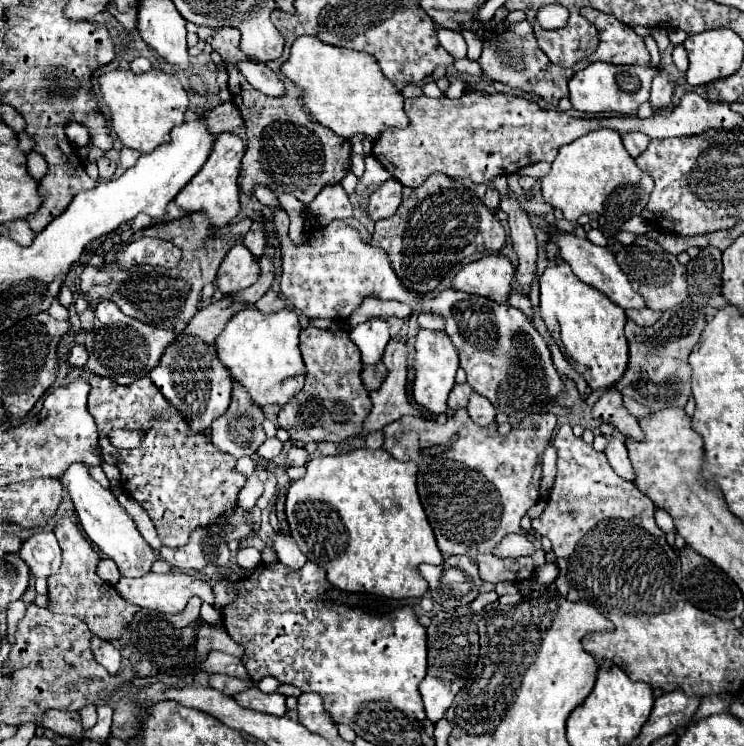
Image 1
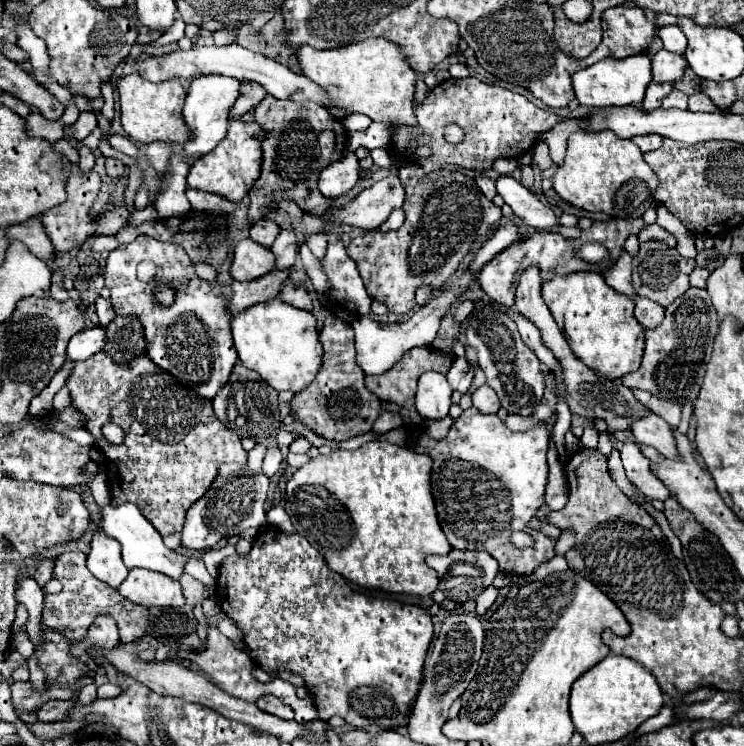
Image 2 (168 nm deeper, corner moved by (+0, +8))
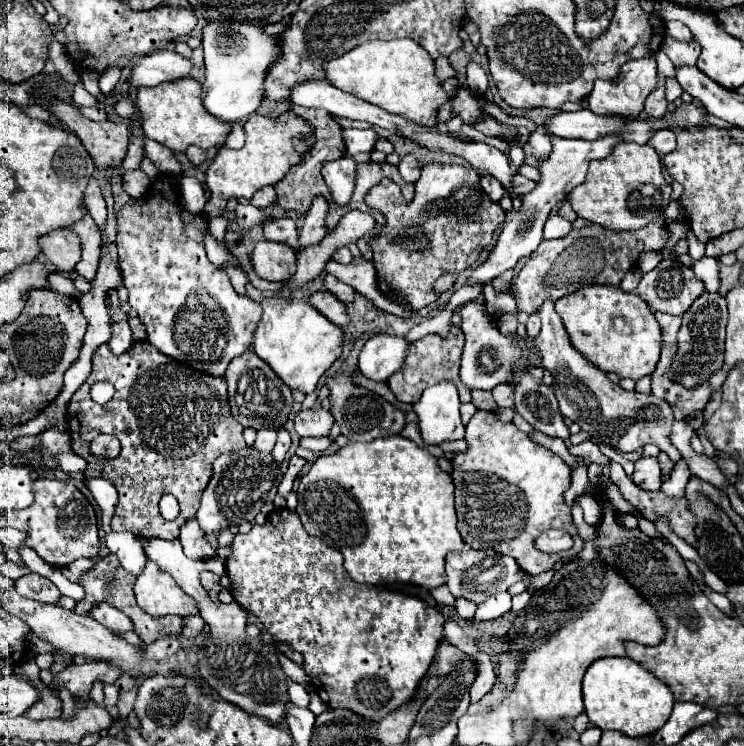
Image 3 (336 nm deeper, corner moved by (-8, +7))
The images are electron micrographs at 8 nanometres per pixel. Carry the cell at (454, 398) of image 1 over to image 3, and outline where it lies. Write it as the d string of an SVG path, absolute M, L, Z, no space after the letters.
M467 302L461 308L461 320L463 320L461 330L465 334L465 348L463 348L463 356L461 356L461 382L471 390L475 390L475 388L491 390L497 384L511 382L513 358L517 358L521 354L521 348L533 346L531 338L517 336L517 342L515 342L515 338L507 338L507 336L499 334L497 318L487 314L483 304L479 304L479 302Z

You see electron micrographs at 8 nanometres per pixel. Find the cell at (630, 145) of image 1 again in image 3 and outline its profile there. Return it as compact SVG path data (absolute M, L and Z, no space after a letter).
M659 130L657 134L651 136L649 144L651 144L659 154L667 154L667 152L675 150L675 132L671 132L671 130Z

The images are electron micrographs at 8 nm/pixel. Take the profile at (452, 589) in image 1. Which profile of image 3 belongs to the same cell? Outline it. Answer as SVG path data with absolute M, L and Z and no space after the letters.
M465 548L463 552L449 552L445 558L447 588L455 598L467 598L475 604L485 602L489 596L507 590L511 584L523 580L523 570L511 556L497 554L493 550L473 550Z

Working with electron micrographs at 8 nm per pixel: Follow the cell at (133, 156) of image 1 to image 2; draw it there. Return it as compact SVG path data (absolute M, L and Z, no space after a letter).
M151 143L143 147L143 153L147 155L151 167L157 173L165 173L169 167L169 157L171 157L171 145L169 143Z

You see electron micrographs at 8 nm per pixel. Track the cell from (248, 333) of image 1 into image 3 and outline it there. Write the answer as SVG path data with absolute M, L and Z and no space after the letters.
M267 296L261 302L263 316L253 336L253 352L263 358L275 374L291 388L311 394L319 378L341 356L343 332L329 322L307 300L285 300L281 296Z

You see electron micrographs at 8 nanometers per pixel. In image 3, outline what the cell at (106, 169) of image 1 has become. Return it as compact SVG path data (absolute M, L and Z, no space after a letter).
M129 170L123 174L123 188L129 196L133 198L139 198L145 194L145 188L149 186L149 178L145 176L143 170Z

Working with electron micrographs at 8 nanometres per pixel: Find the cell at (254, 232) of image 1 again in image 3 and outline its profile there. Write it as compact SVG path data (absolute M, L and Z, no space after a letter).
M279 218L279 220L271 220L263 224L263 234L267 240L271 242L281 242L281 244L289 244L289 246L297 246L297 226L291 218Z

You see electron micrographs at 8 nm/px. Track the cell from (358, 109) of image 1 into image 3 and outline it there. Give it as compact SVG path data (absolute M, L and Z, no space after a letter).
M411 38L363 42L361 46L345 52L343 56L325 62L323 70L327 82L331 82L333 86L365 102L371 102L387 110L389 114L403 116L425 128L433 128L437 124L437 110L449 100L447 92L435 78L435 66L431 56Z

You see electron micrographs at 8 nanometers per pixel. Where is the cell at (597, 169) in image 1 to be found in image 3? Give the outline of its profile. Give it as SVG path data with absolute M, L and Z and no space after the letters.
M619 142L607 158L591 160L589 172L583 184L575 186L567 200L573 210L609 230L637 230L647 226L651 220L663 216L671 198L671 186L661 174L661 158L649 144L627 144Z

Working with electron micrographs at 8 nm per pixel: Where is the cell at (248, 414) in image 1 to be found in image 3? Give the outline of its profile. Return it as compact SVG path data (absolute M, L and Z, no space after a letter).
M245 352L239 358L235 358L225 372L225 380L229 386L231 414L237 422L241 422L245 428L253 428L253 430L285 428L289 412L293 408L291 390L275 376L275 372L255 352Z

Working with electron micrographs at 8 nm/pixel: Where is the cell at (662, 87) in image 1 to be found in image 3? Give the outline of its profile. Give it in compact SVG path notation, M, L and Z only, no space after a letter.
M665 38L661 44L663 52L671 58L671 62L679 68L679 66L695 66L697 58L699 58L699 44L695 40L691 42L677 42L673 38Z

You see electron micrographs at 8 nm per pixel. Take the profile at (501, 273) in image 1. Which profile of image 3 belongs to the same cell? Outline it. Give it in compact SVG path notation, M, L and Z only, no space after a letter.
M655 218L655 222L647 224L645 228L629 232L607 230L599 224L591 224L583 230L571 230L565 238L543 240L531 256L521 258L521 262L515 266L515 276L511 280L509 292L515 296L519 310L533 314L545 298L557 300L559 296L567 296L589 284L619 284L623 274L637 264L637 256L643 250L659 252L665 246L665 240L667 232L663 218Z

